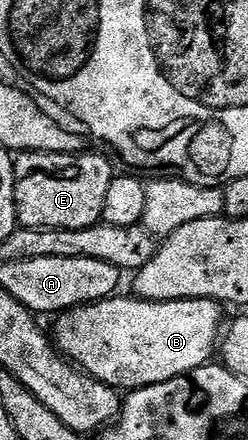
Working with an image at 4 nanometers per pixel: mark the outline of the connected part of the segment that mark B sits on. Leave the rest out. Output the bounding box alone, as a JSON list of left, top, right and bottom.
[54,296,224,392]

